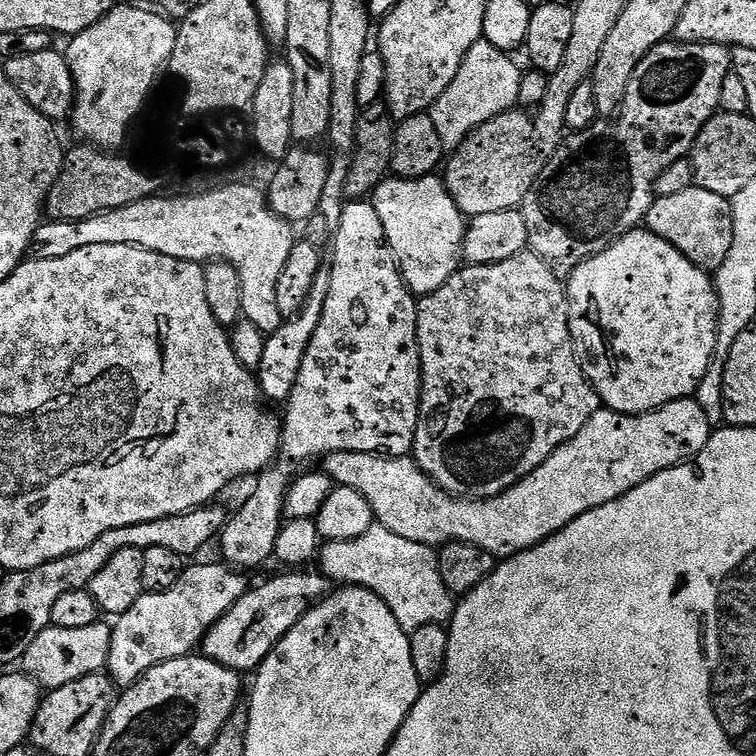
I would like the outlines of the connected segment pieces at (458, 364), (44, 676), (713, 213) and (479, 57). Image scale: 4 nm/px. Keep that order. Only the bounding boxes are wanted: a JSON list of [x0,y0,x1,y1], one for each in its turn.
[[411,250,598,502],[22,622,112,690],[646,186,734,274],[430,38,522,150]]

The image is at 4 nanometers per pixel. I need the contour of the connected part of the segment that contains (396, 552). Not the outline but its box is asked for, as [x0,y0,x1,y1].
[318,523,454,634]

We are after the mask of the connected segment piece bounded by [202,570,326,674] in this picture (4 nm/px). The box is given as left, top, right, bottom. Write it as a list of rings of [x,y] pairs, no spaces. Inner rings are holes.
[[[292,570],[287,573],[289,576],[276,576],[261,588],[253,587],[245,592],[244,597],[204,635],[203,655],[235,672],[255,673],[274,646],[278,646],[278,642],[282,642],[282,638],[286,638],[286,634],[290,634],[297,622],[325,595],[325,577],[320,574],[307,576],[306,573]]]

